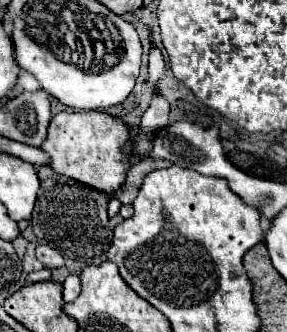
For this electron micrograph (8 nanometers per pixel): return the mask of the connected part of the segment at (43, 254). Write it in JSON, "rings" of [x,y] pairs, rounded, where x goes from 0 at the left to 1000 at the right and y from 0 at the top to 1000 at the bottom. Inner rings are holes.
{"rings":[[[129,738],[129,780],[171,804],[171,810],[206,810],[220,804],[220,774],[206,756],[192,756],[185,744],[171,738]]]}

